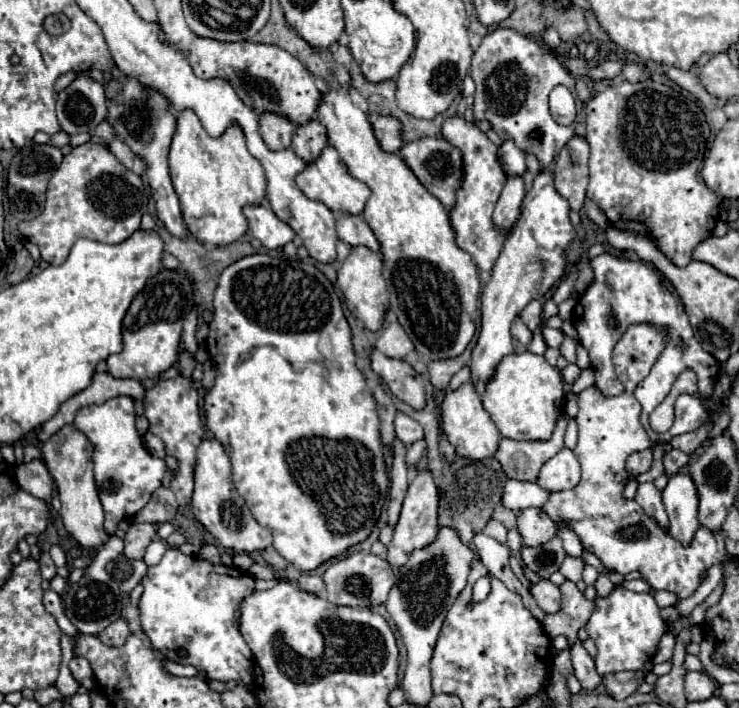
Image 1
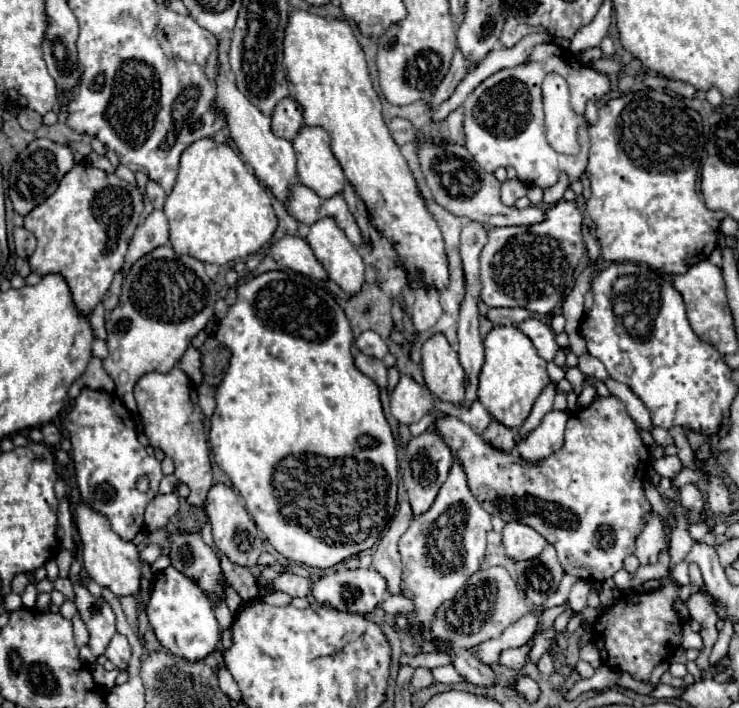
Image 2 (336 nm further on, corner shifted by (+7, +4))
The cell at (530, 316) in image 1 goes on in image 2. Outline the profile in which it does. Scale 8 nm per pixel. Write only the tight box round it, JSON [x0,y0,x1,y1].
[486,309,532,327]

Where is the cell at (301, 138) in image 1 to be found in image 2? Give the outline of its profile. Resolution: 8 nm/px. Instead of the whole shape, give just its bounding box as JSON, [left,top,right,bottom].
[272,97,304,141]

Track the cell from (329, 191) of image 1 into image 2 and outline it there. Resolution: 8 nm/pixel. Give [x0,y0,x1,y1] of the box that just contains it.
[292,125,346,197]

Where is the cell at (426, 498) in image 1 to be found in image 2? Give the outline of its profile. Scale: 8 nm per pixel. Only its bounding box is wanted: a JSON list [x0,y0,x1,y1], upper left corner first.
[400,427,452,515]

